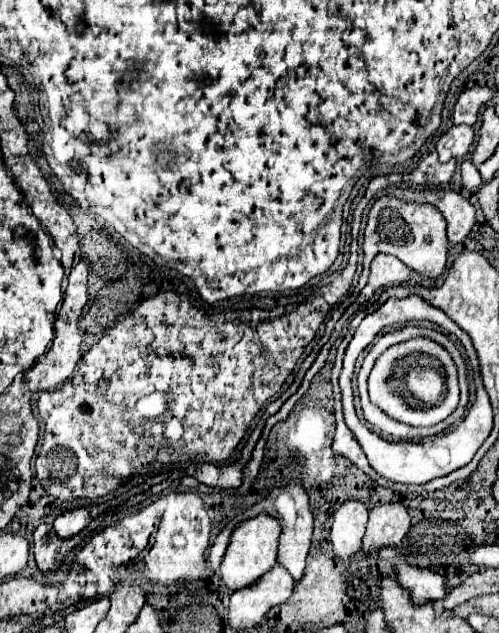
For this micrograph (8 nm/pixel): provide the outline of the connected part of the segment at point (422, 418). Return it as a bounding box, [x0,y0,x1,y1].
[369,336,459,426]

